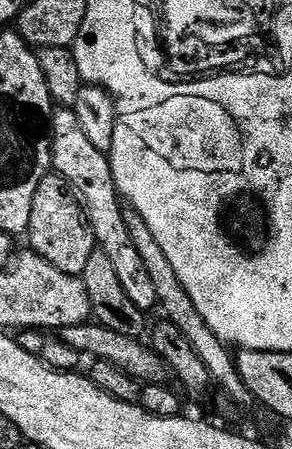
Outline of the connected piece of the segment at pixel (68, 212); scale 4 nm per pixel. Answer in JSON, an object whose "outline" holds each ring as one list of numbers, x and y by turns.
{"outline":[[50,173,42,177,38,184,38,193,34,193,34,209,30,209,30,225,26,232,27,246,36,254,41,255,54,269,62,269,62,273,83,276,86,264,90,262,90,253,98,250,92,226,88,220,88,213,83,203,80,202,75,191,68,186,67,179,60,175]]}

